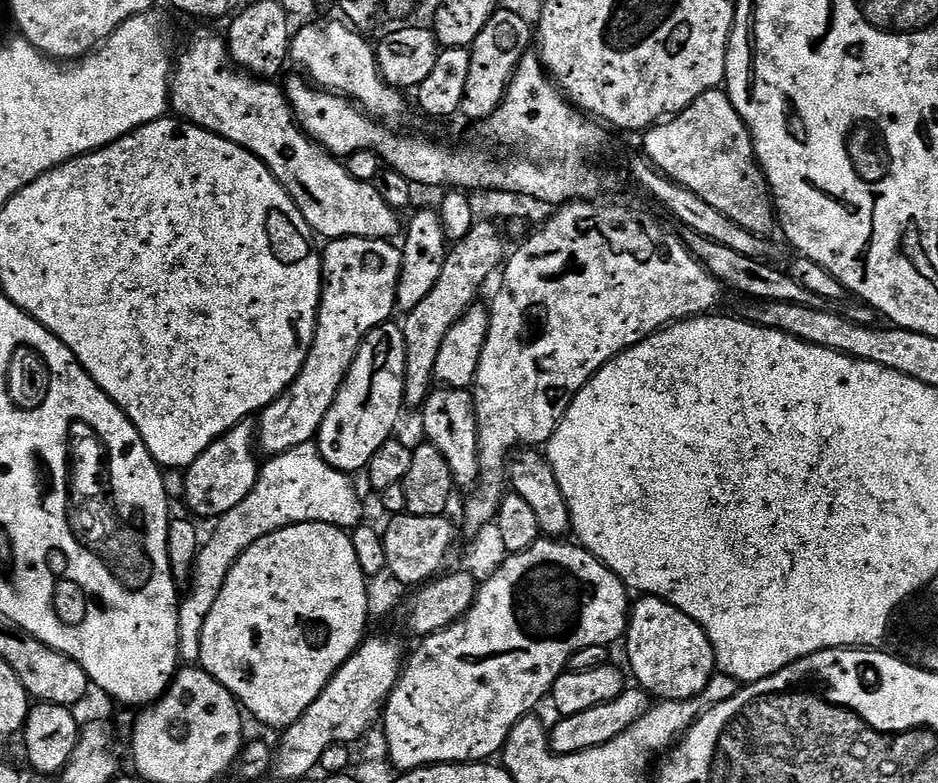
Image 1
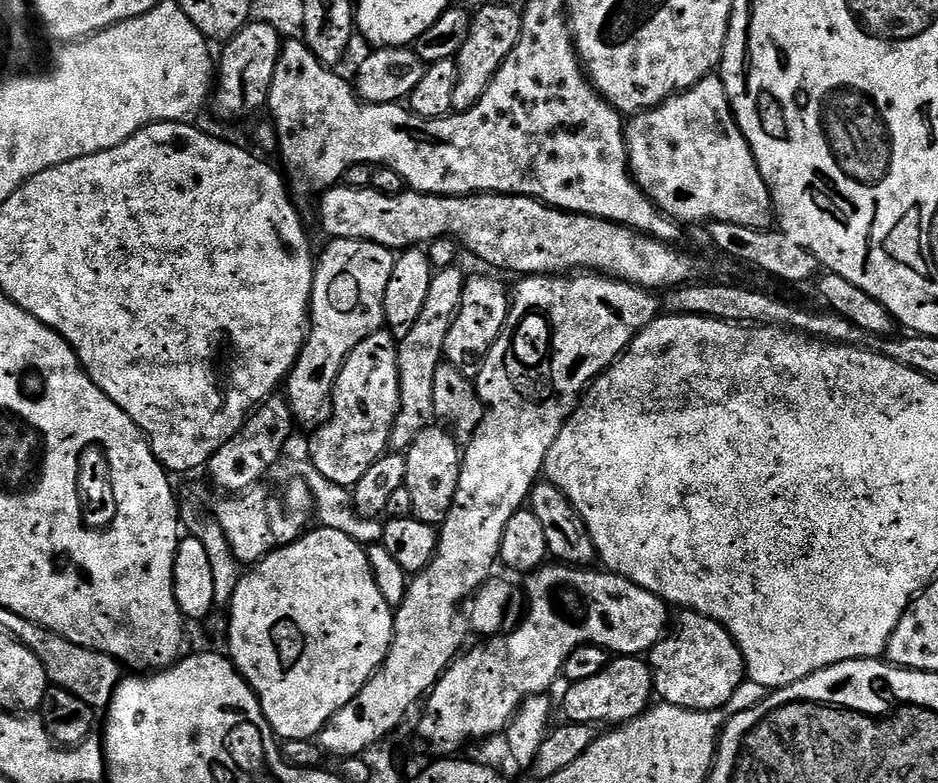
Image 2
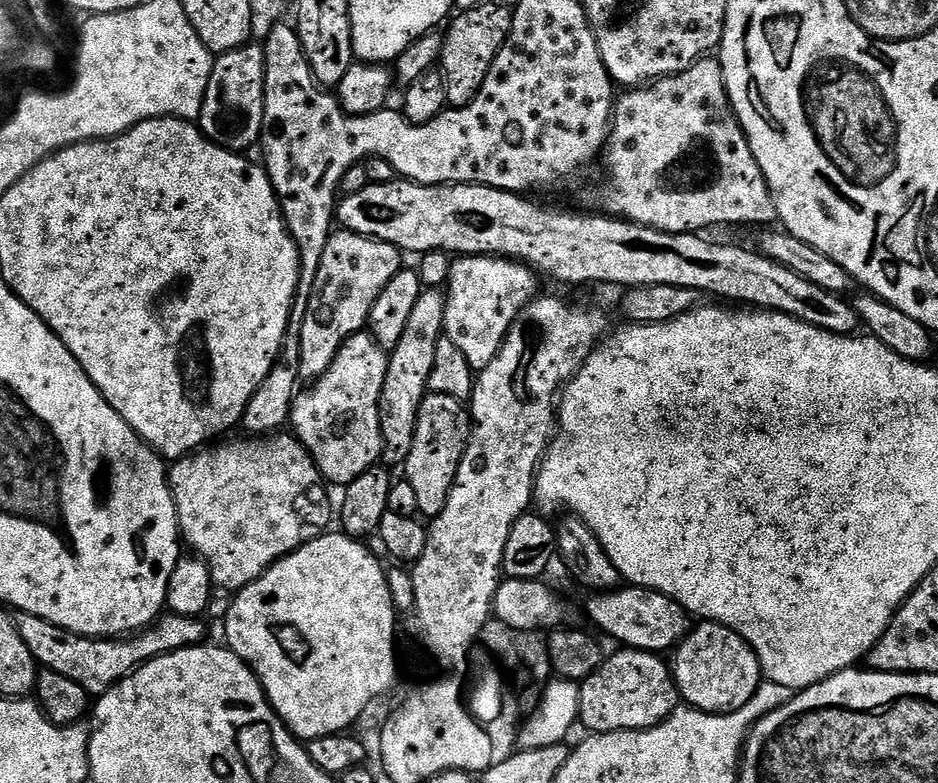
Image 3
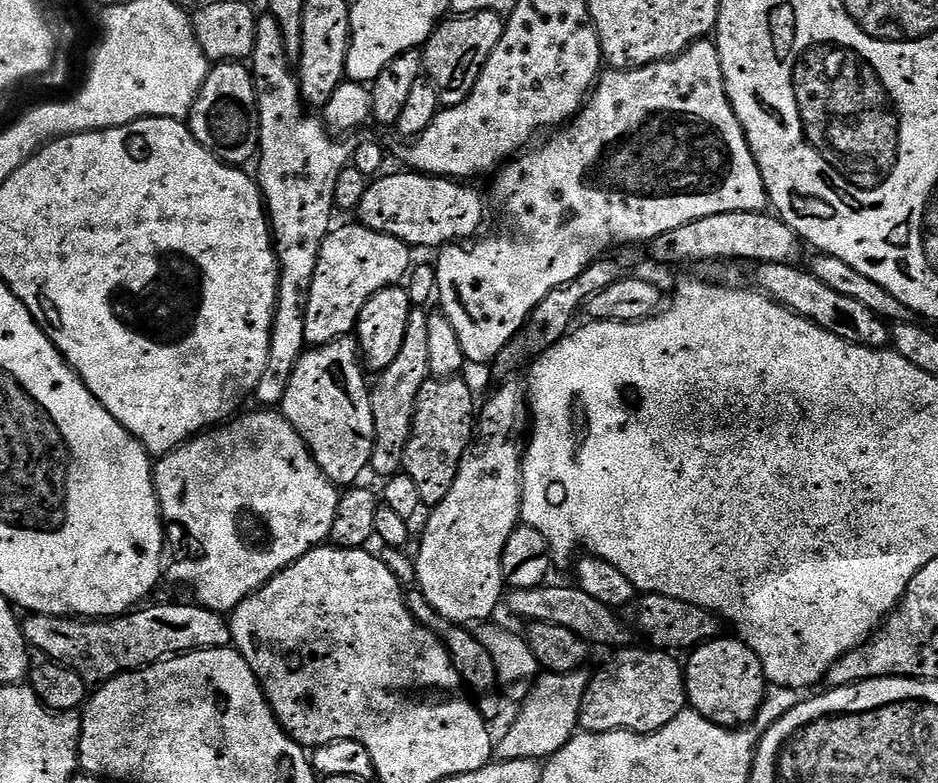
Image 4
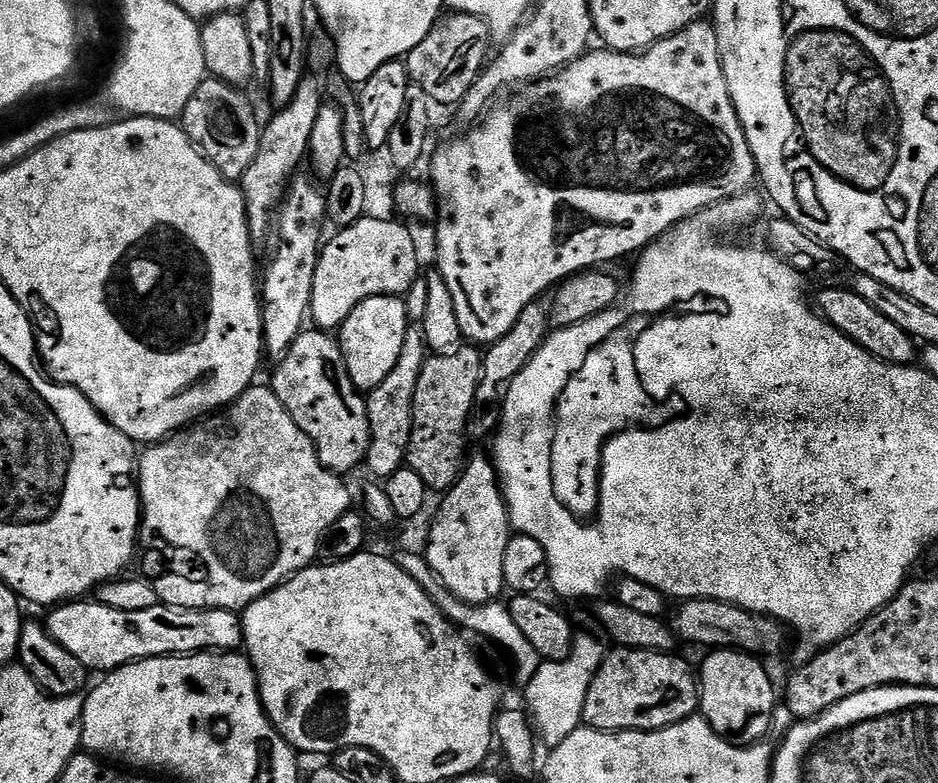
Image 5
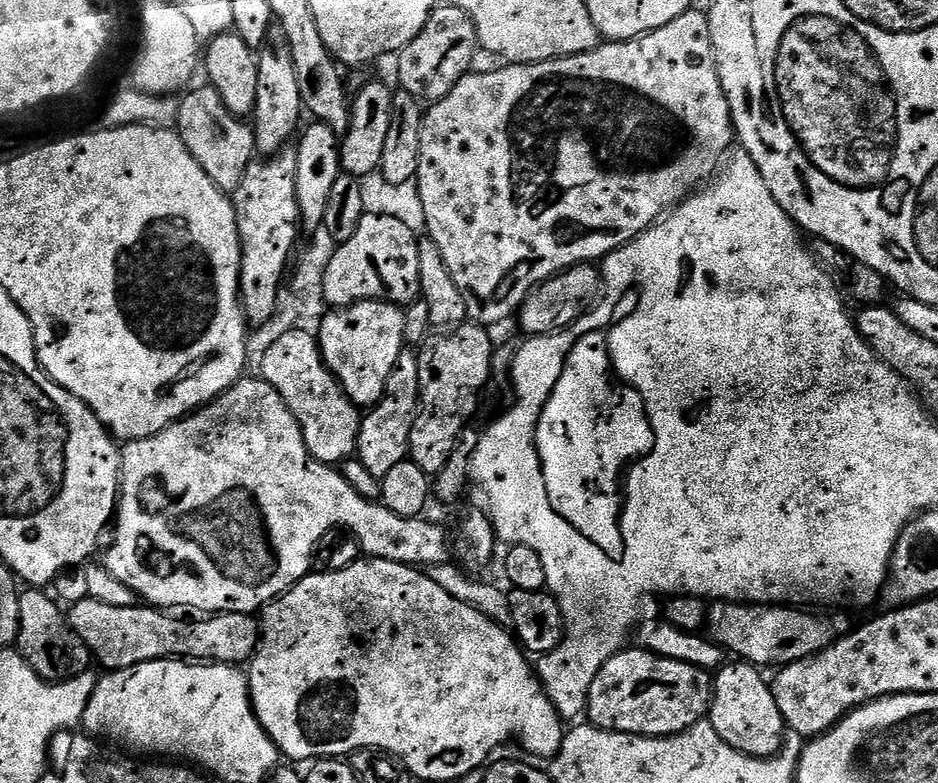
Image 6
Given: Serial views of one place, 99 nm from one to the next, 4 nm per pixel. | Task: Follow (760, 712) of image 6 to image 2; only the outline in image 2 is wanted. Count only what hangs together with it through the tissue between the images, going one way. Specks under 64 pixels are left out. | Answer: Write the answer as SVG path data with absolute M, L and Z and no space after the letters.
M691 610L681 616L684 616L680 620L681 628L665 635L650 653L655 695L665 704L686 710L714 712L723 709L746 679L744 655L735 638L716 620Z

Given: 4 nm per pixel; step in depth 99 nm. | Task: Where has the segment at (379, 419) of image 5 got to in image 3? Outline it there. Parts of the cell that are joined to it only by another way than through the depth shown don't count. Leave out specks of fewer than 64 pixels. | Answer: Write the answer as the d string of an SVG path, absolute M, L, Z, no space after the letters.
M424 288L414 310L406 322L406 331L398 346L388 352L388 369L386 382L382 386L380 399L380 425L384 443L383 463L388 466L402 466L414 446L414 430L418 414L425 396L428 395L430 370L434 370L434 353L438 342L444 336L444 319L446 318L447 295L438 288Z

